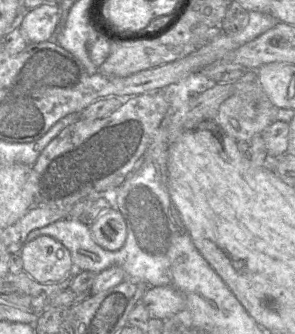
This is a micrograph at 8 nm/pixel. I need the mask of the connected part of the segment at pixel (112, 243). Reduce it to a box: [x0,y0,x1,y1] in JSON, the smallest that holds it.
[89,208,126,251]

